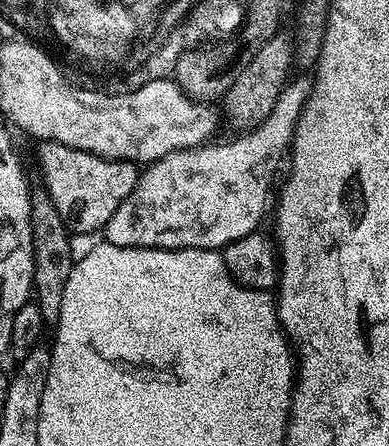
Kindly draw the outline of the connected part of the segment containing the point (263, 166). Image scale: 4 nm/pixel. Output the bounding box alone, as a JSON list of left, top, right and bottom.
[104,120,298,251]

